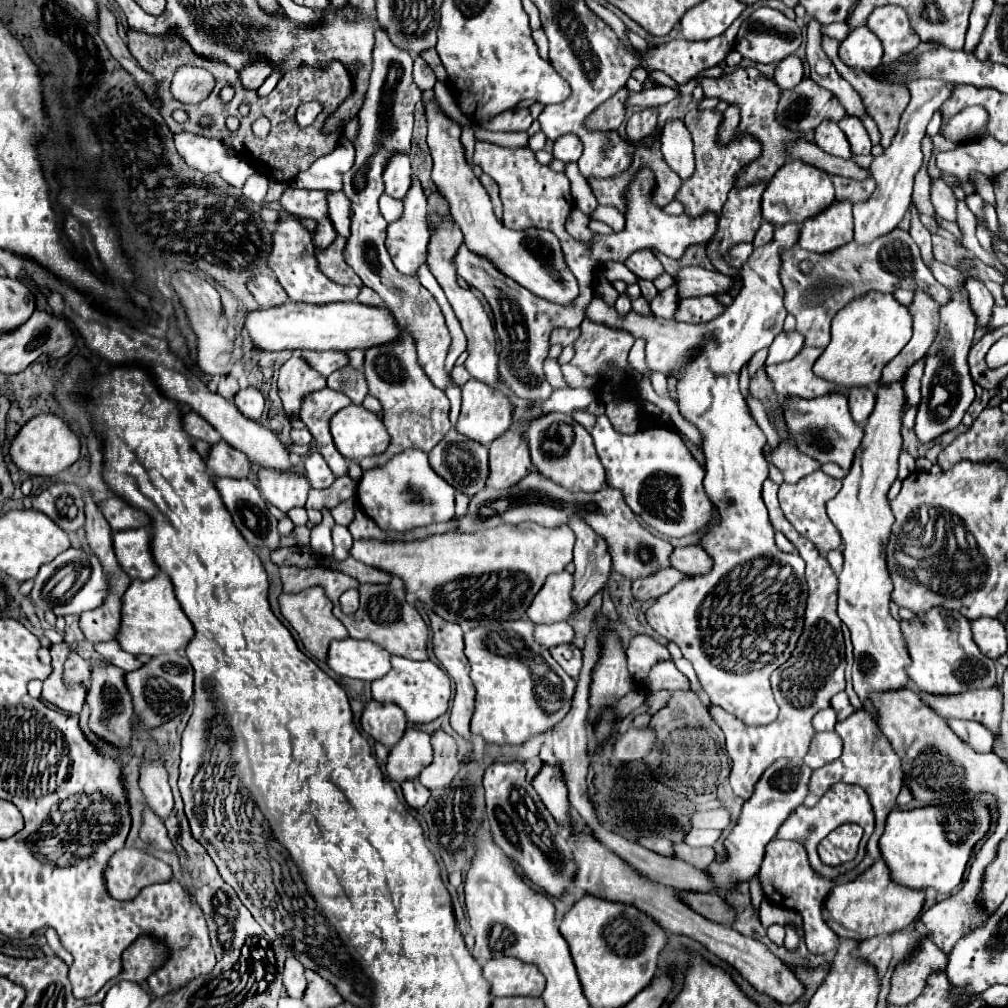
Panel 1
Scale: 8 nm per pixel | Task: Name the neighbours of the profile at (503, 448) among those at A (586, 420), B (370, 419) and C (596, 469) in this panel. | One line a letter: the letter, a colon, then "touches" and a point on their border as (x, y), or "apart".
A: apart
B: apart
C: touches (529, 454)

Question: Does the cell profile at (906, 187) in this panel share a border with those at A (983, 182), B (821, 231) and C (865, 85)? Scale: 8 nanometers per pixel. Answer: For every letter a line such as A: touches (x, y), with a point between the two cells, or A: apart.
A: apart
B: touches (853, 223)
C: touches (901, 114)

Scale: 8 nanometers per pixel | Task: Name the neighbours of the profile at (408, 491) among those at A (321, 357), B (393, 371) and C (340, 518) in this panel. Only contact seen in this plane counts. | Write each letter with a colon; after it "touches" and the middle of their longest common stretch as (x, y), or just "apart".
A: apart
B: touches (394, 456)
C: touches (357, 503)

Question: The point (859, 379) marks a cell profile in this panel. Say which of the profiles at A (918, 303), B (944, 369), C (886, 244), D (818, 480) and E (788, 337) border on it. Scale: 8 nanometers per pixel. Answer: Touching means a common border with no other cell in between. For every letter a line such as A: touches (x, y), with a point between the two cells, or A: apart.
A: touches (903, 346)
B: apart
C: touches (848, 304)
D: apart
E: apart

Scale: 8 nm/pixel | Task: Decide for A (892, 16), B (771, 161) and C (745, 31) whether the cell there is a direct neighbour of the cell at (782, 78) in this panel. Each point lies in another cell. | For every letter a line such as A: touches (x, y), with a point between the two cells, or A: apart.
A: apart
B: touches (776, 84)
C: touches (784, 57)

